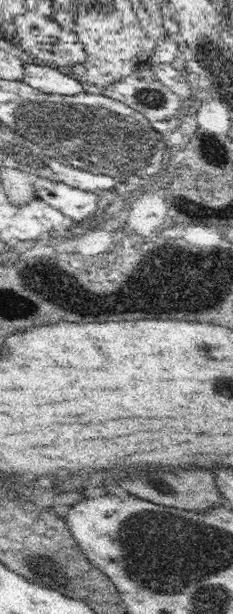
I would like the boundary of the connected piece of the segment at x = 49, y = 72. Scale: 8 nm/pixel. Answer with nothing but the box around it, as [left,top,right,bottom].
[22,63,86,96]

